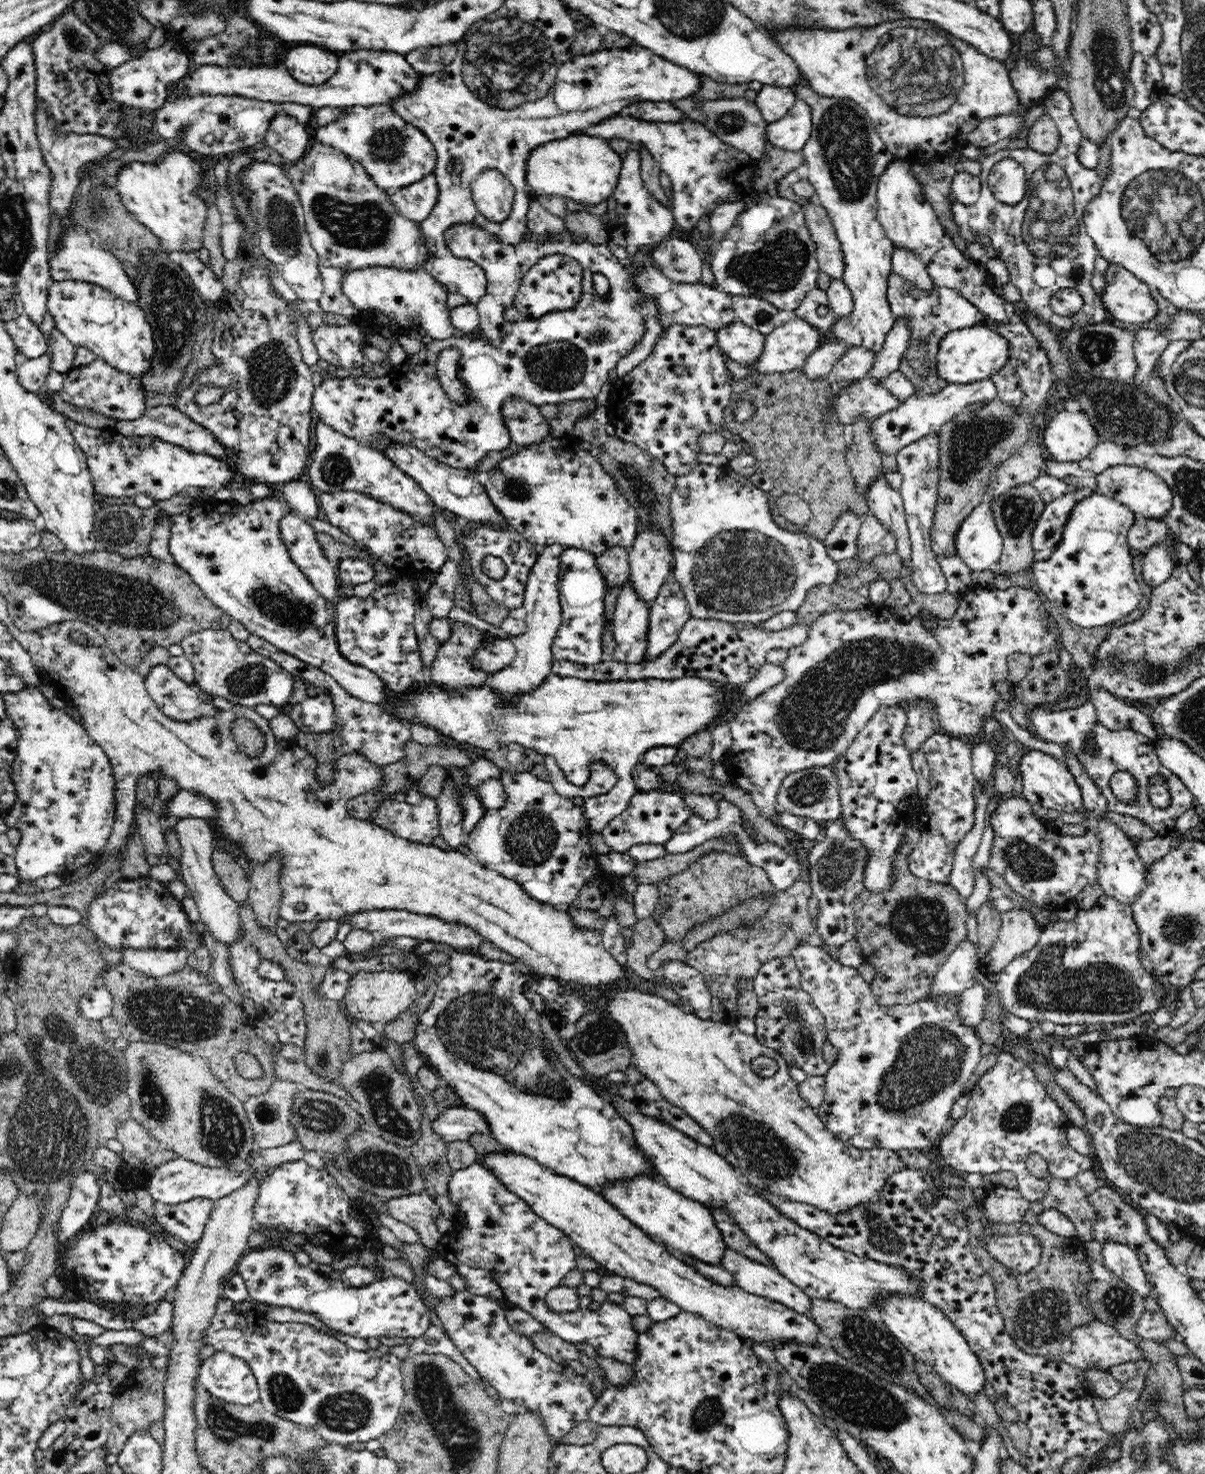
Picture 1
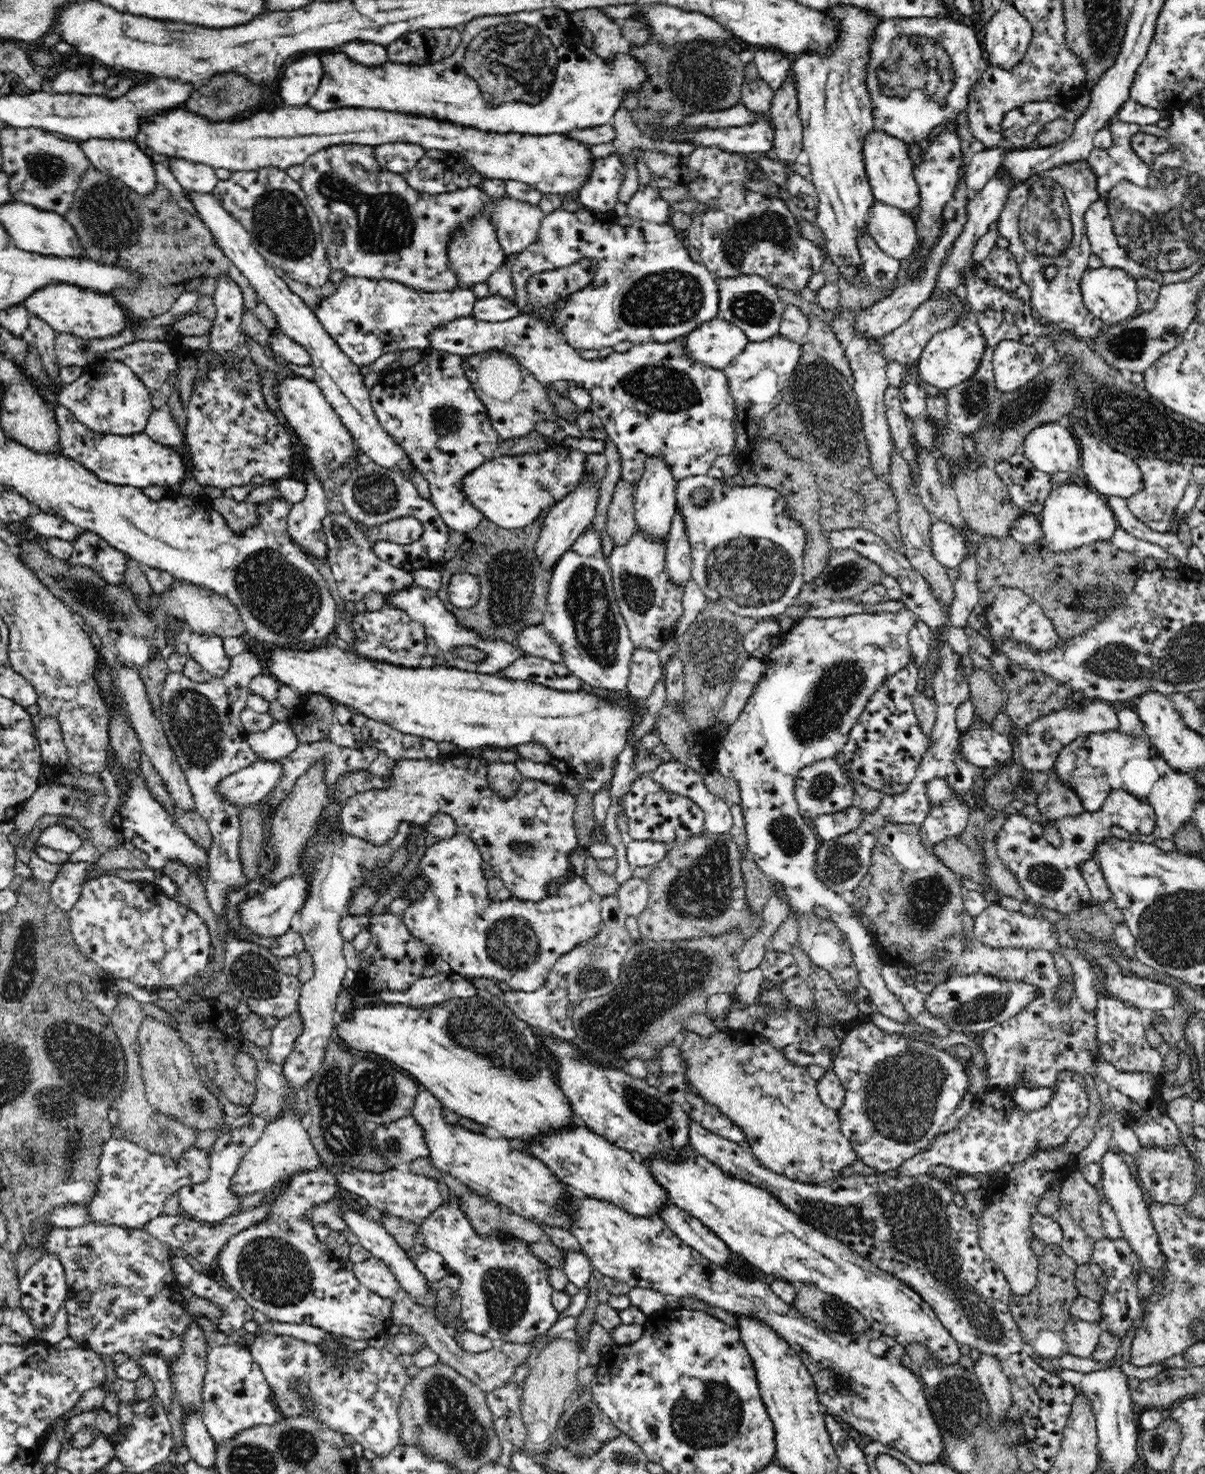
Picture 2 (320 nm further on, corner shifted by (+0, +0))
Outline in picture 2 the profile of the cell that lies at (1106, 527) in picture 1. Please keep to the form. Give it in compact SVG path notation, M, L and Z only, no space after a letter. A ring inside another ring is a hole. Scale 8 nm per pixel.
M1076 482L1058 484L1045 500L1040 514L1043 530L1042 541L1048 550L1062 554L1070 548L1080 548L1090 543L1109 540L1116 530L1115 512L1108 506L1107 500L1090 487Z

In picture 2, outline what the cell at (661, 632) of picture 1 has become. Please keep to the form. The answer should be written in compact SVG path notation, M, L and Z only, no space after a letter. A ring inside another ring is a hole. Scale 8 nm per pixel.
M676 509L672 519L667 540L665 542L666 571L670 574L670 583L676 587L685 583L691 577L692 572L692 549L688 542L688 533L684 528L684 517L680 515L680 509Z

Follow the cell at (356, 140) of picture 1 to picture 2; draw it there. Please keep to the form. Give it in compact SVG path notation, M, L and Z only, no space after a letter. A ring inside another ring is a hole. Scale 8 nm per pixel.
M382 144L375 147L376 160L385 171L403 175L423 159L425 149L416 144Z

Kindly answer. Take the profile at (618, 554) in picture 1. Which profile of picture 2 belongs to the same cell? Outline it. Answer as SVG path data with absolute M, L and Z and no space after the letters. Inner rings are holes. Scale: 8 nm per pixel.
M620 478L615 485L607 512L606 532L616 547L628 543L637 531L636 519L634 519L633 487Z

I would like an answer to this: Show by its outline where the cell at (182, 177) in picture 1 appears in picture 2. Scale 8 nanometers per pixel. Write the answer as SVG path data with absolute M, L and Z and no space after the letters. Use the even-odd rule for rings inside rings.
M86 140L86 142L78 142L80 149L86 154L91 161L92 167L96 170L110 175L111 177L121 180L132 191L140 196L152 196L156 184L155 164L153 161L139 148L137 142L129 142L128 140Z

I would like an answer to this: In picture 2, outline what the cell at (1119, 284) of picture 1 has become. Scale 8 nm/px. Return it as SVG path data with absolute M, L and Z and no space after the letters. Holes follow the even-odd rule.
M1120 268L1089 269L1081 280L1082 298L1085 307L1099 318L1104 326L1130 320L1139 311L1138 289L1135 278Z

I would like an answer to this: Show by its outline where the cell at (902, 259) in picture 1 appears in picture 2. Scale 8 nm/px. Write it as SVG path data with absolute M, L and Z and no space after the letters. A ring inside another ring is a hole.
M872 204L866 229L876 244L898 261L910 257L917 244L918 233L913 218L888 204Z

